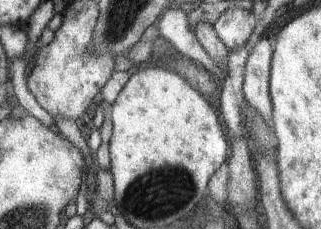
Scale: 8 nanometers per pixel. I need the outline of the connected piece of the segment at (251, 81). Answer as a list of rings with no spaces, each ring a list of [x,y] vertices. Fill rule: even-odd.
[[[260,38],[254,44],[252,52],[246,58],[244,64],[244,92],[245,101],[252,108],[260,112],[260,116],[266,120],[268,126],[274,129],[272,122],[272,101],[270,98],[270,64],[274,54],[274,43],[272,39]]]

